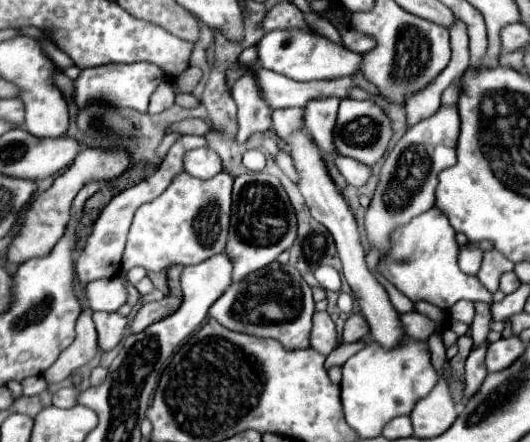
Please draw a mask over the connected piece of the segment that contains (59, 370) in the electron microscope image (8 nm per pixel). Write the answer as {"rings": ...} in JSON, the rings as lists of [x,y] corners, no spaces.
{"rings":[[[87,307],[77,319],[75,341],[59,355],[55,365],[43,373],[47,383],[61,383],[75,369],[83,367],[97,355],[97,331],[93,325],[93,311]]]}

